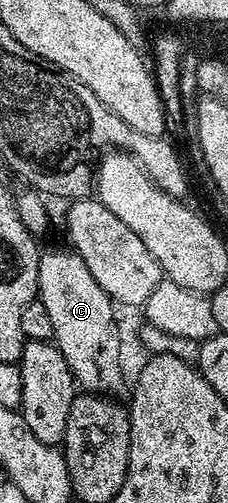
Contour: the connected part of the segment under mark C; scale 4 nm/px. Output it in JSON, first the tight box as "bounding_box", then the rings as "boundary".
{"bounding_box":[38,249,122,396],"boundary":[[[73,249],[43,253],[38,263],[38,294],[50,321],[52,341],[68,360],[77,385],[86,392],[114,396],[122,386],[122,338],[114,323],[115,303],[100,288]]]}

